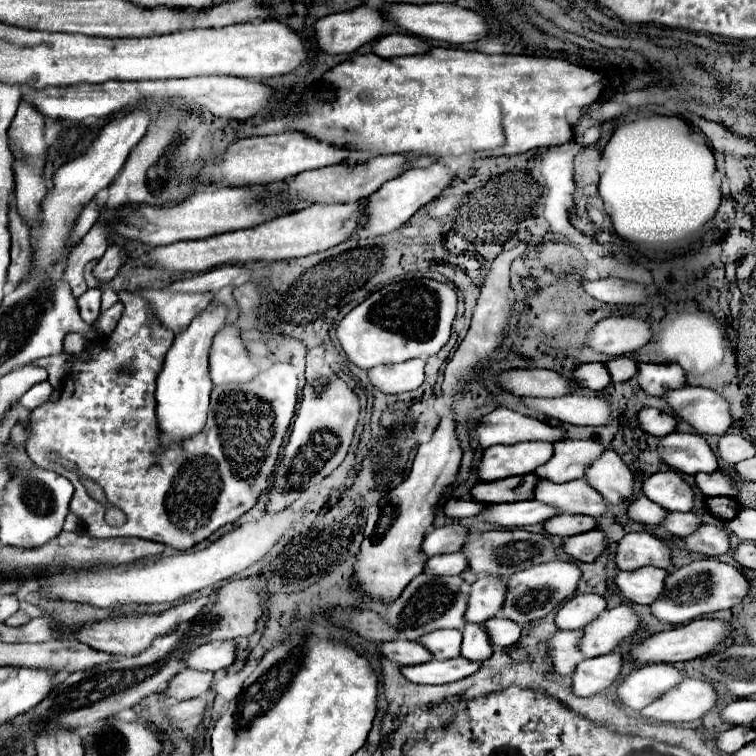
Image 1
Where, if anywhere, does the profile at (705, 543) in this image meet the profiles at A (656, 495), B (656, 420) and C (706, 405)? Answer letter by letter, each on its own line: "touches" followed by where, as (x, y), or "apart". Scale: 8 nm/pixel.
A: apart
B: apart
C: apart

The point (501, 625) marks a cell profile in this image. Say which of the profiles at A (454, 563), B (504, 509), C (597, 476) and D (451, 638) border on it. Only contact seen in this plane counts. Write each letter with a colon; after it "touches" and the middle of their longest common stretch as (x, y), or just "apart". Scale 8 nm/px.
A: apart
B: apart
C: apart
D: apart

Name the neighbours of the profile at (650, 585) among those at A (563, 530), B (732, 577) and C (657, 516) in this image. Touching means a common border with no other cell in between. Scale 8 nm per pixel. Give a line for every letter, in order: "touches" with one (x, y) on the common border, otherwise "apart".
A: apart
B: touches (662, 590)
C: apart

